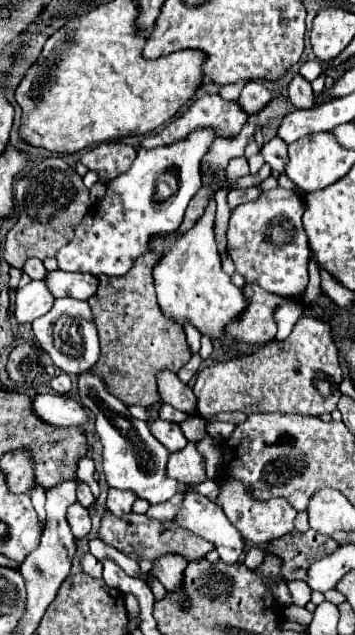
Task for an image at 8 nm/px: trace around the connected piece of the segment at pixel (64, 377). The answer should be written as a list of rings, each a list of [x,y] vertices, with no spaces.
[[[59,373],[59,375],[55,375],[51,380],[51,387],[53,387],[57,393],[67,395],[69,389],[71,389],[71,379],[69,379],[69,375],[67,375],[67,373]]]

